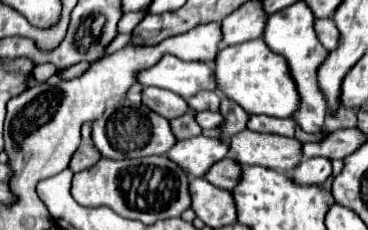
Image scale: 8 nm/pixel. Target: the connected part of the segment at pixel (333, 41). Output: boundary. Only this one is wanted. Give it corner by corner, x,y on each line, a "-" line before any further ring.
317,19
315,21
315,31
319,41
327,47
327,51
337,49
339,45
339,29
335,27
335,23
331,19

